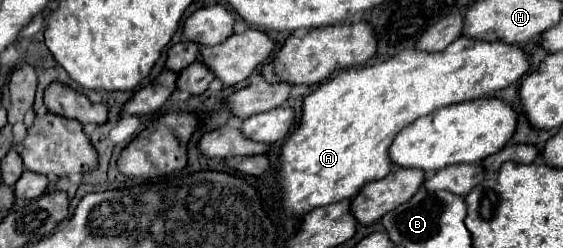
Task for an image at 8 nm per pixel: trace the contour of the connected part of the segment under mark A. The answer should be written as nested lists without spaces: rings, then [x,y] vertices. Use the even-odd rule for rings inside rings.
[[[457,38],[443,52],[423,54],[409,48],[381,64],[343,70],[303,100],[299,126],[287,136],[285,144],[281,146],[281,168],[275,176],[275,182],[281,192],[281,208],[285,216],[301,218],[317,206],[355,198],[365,184],[381,180],[391,170],[387,150],[399,130],[441,106],[491,96],[497,90],[503,90],[519,80],[527,68],[527,56],[519,46],[507,46],[503,42],[467,42],[467,38]]]

